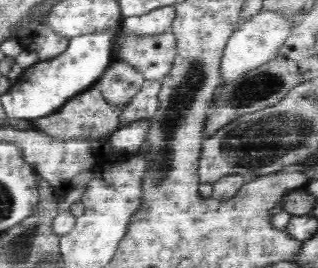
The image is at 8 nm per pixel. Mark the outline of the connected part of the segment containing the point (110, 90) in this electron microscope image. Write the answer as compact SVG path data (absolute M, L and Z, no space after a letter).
M114 60L96 85L110 104L129 104L147 78L132 65Z

